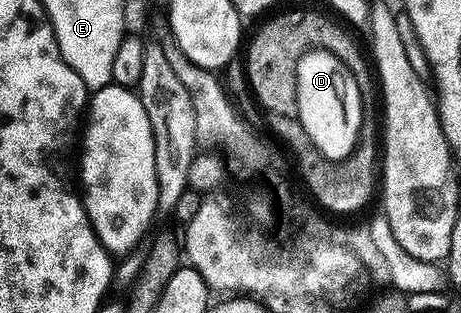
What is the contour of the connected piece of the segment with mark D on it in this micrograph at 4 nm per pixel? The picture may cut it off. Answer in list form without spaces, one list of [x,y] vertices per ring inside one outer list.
[[[313,49],[298,61],[296,70],[296,114],[295,118],[306,129],[310,141],[328,159],[344,159],[356,147],[359,131],[364,121],[364,105],[359,87],[350,69],[330,51]]]

